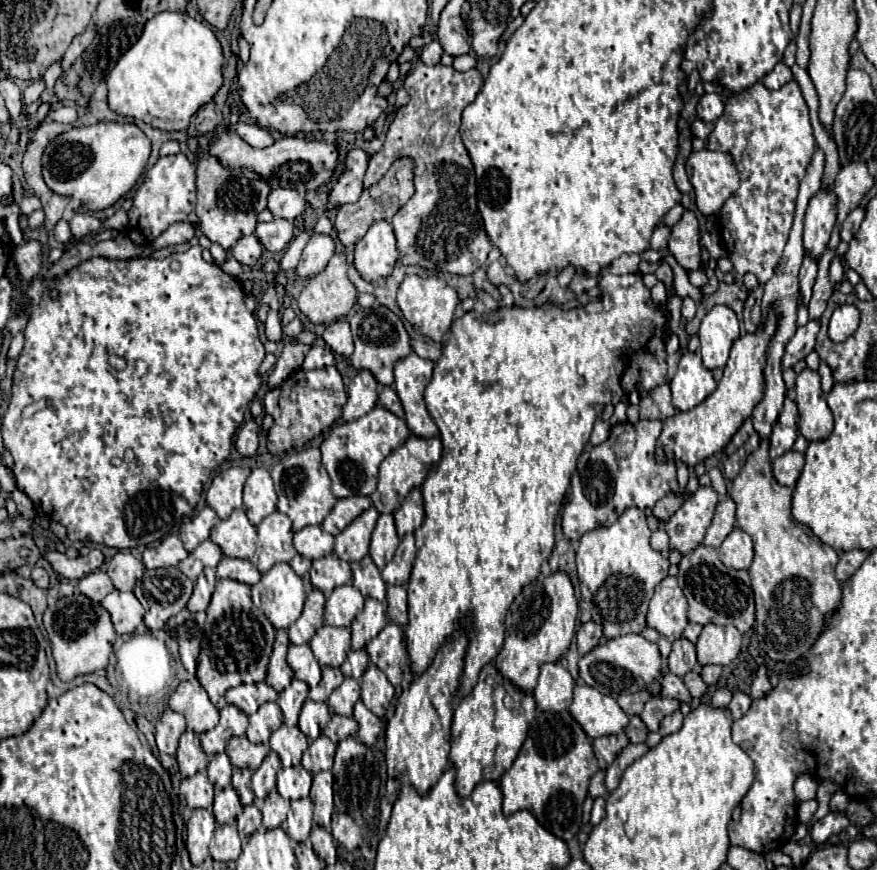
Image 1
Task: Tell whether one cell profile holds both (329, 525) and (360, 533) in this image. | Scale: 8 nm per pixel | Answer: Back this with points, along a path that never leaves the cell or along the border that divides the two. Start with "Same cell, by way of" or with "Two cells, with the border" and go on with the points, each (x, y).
Two cells, with the border (335, 536), (350, 525), (358, 515), (361, 515), (372, 506)

